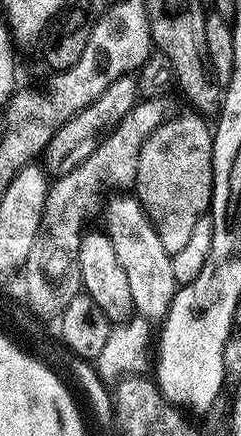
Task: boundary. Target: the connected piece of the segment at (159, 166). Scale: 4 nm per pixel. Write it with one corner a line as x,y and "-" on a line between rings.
198,114
169,117
145,141
137,161
133,194
149,217
165,253
171,256
189,241
197,221
211,210
213,193
213,131

